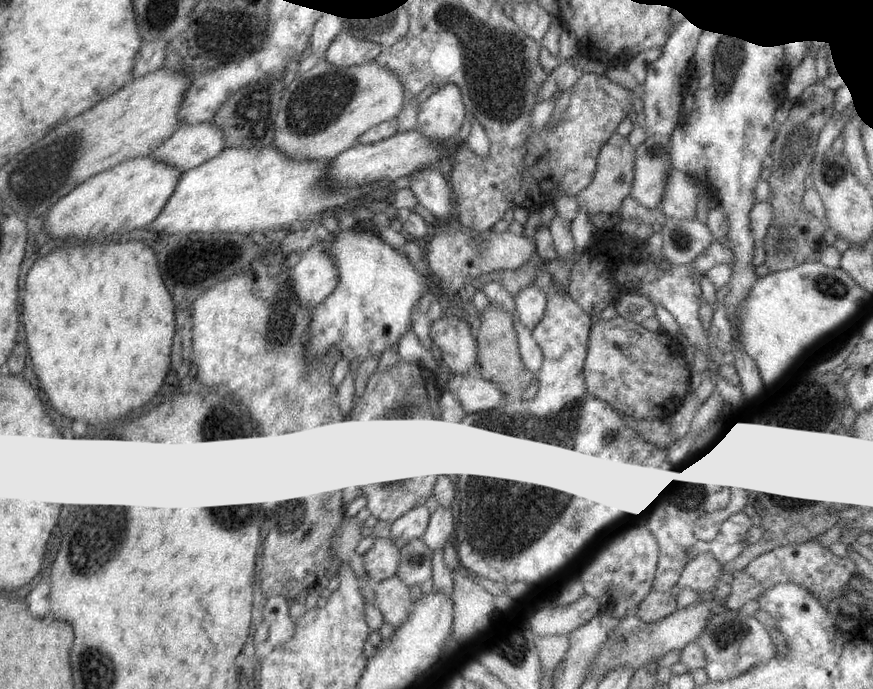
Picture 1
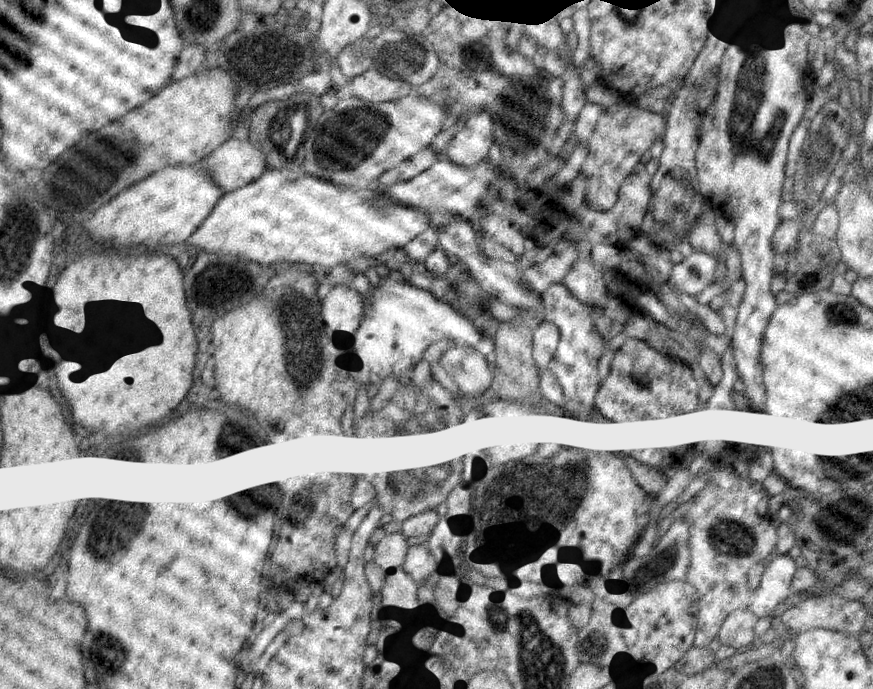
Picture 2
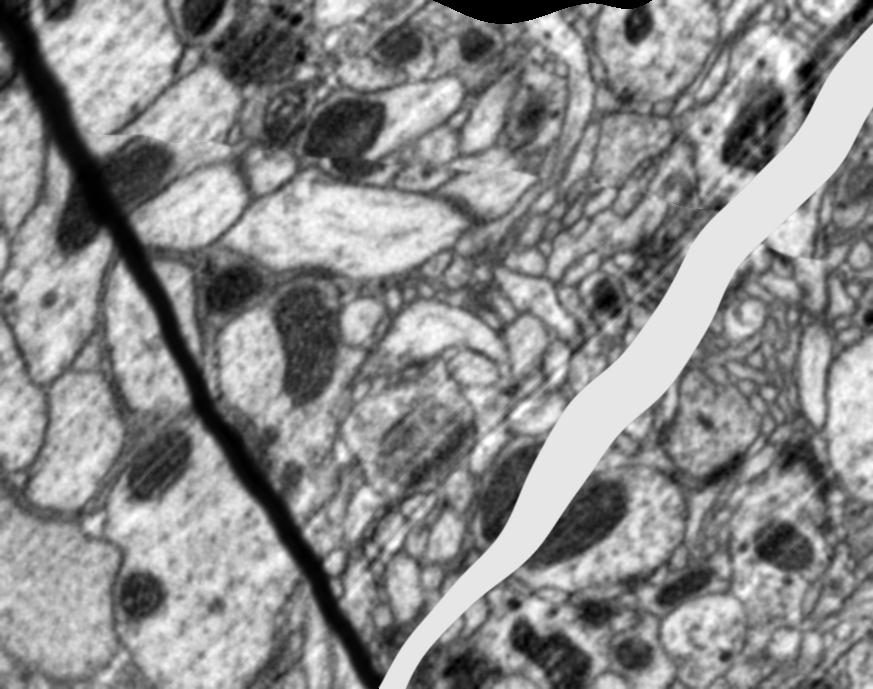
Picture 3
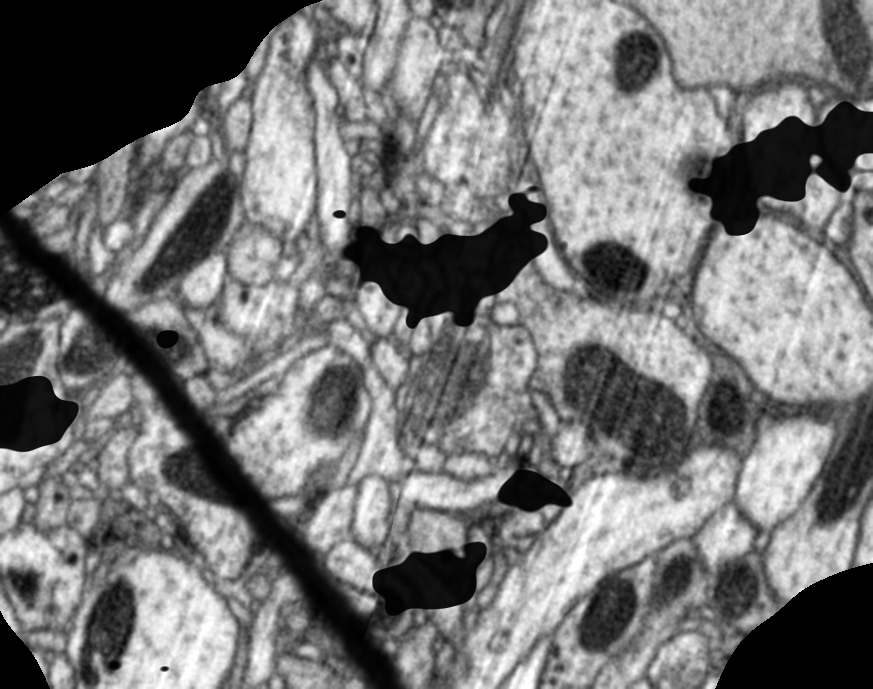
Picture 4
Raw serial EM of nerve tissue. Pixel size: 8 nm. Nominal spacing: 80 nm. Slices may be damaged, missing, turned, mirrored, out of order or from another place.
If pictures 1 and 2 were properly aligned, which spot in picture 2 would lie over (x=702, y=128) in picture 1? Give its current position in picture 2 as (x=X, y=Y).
(x=723, y=149)

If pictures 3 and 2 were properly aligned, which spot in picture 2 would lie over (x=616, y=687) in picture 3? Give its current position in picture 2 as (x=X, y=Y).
(x=585, y=681)

